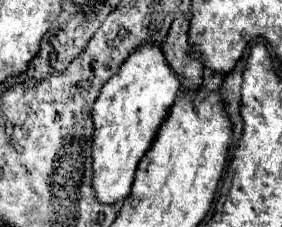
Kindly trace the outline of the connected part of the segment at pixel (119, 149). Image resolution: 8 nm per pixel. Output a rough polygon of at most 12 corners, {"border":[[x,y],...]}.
{"border":[[142,44],[94,108],[94,192],[122,202],[180,94]]}

